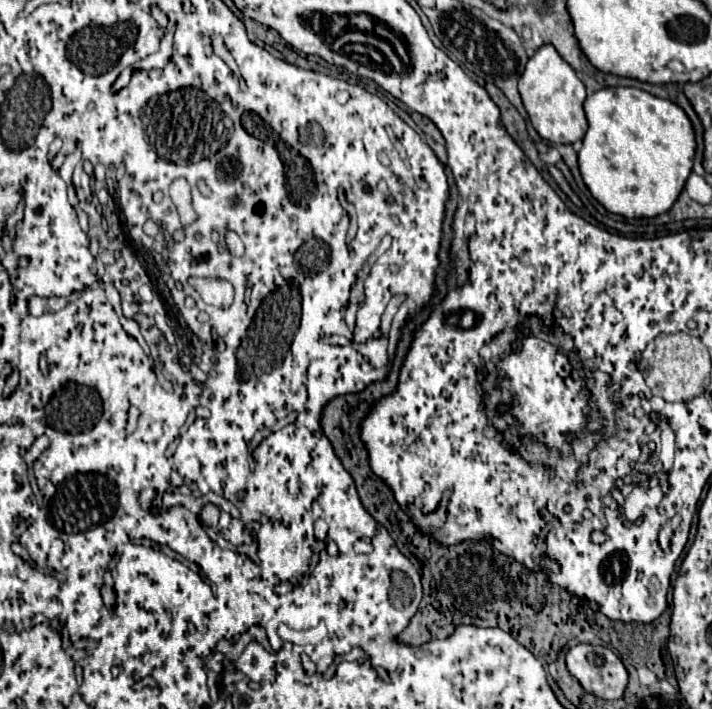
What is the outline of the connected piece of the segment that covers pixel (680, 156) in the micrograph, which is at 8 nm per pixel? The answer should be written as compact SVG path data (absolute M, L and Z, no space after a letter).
M602 88L584 102L588 132L578 152L578 166L592 196L612 214L654 218L672 208L692 172L696 136L686 112L638 88Z

